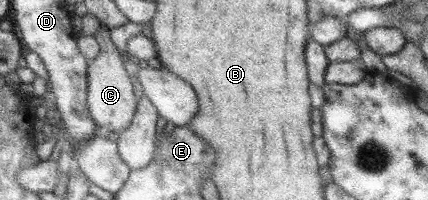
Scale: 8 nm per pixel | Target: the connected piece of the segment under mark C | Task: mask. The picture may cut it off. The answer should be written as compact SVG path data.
M99 28L94 33L99 52L87 64L87 108L99 129L119 133L125 130L135 114L137 104L132 92L132 82L126 71L118 50L109 38L108 28Z

